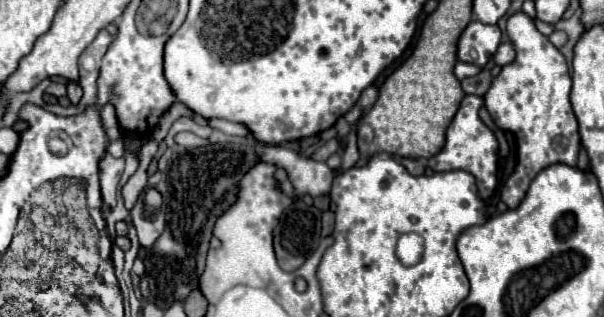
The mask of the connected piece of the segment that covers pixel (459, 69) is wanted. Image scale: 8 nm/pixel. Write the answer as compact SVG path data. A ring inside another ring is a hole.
M458 61L454 67L454 74L459 80L467 77L472 77L480 72L480 68L474 64L467 64L465 62Z

